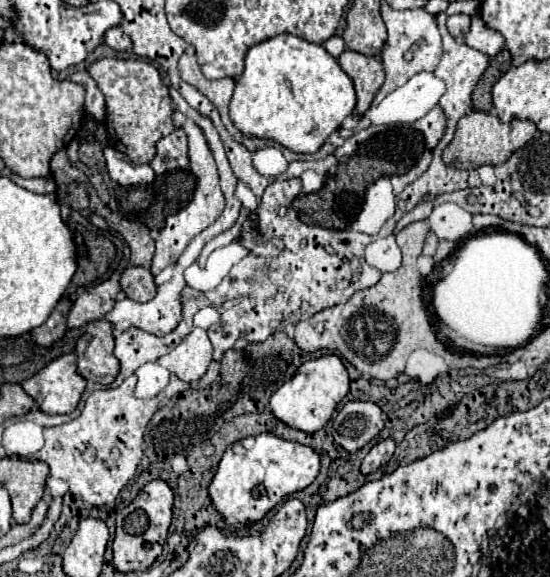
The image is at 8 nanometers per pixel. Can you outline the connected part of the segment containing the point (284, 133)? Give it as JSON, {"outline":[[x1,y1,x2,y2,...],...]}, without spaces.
{"outline":[[275,35,253,45,245,57,245,71,237,79,229,115,237,129,241,129,249,137,273,139,283,147,295,153,315,153,329,135,341,127,347,115,353,115,355,109,355,89,349,75,339,67,339,63,315,43,309,43,295,35]]}

